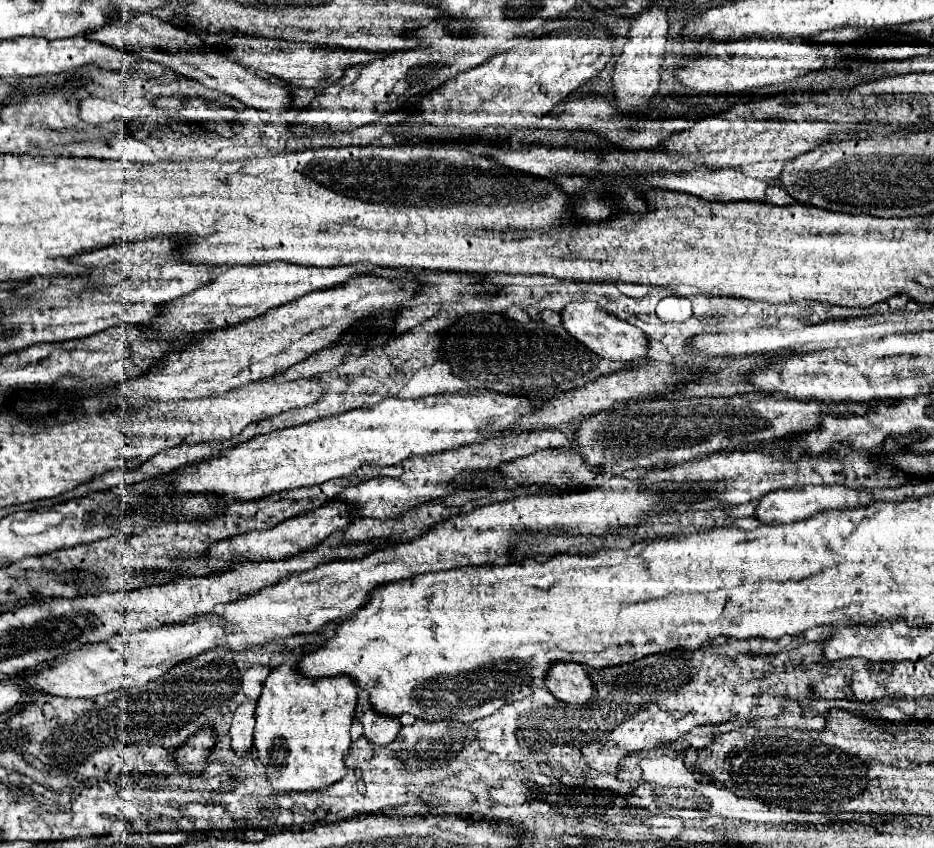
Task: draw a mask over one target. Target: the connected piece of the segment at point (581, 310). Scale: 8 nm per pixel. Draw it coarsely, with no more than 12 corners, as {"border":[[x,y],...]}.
{"border":[[597,302],[567,304],[563,326],[601,358],[647,358],[647,336]]}

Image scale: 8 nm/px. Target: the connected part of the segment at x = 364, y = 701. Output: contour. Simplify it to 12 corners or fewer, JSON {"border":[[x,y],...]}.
{"border":[[359,692],[355,716],[363,736],[387,746],[401,728],[395,718],[373,712],[369,696]]}

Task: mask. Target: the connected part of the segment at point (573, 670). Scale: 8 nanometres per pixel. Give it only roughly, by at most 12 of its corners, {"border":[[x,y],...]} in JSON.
{"border":[[577,662],[553,664],[545,686],[557,700],[595,698],[589,674]]}

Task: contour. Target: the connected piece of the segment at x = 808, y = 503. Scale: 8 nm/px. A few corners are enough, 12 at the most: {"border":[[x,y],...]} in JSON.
{"border":[[803,486],[769,492],[755,510],[765,524],[793,524],[827,510],[865,508],[869,490]]}

